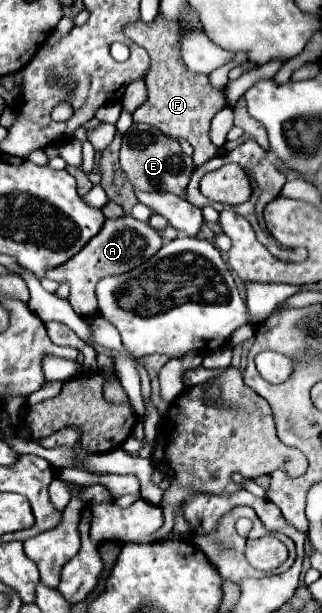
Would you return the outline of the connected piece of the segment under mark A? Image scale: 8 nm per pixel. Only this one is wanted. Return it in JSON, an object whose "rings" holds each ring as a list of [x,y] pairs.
{"rings":[[[124,214],[120,218],[110,218],[104,222],[102,230],[74,256],[74,260],[68,260],[62,264],[62,268],[52,268],[46,278],[56,280],[58,284],[68,282],[70,296],[68,302],[72,304],[74,312],[80,318],[92,318],[98,312],[98,298],[96,298],[96,284],[104,276],[116,276],[122,272],[130,272],[132,268],[140,266],[144,260],[154,256],[162,248],[164,240],[158,230],[154,230],[148,222],[140,222],[130,214]]]}

